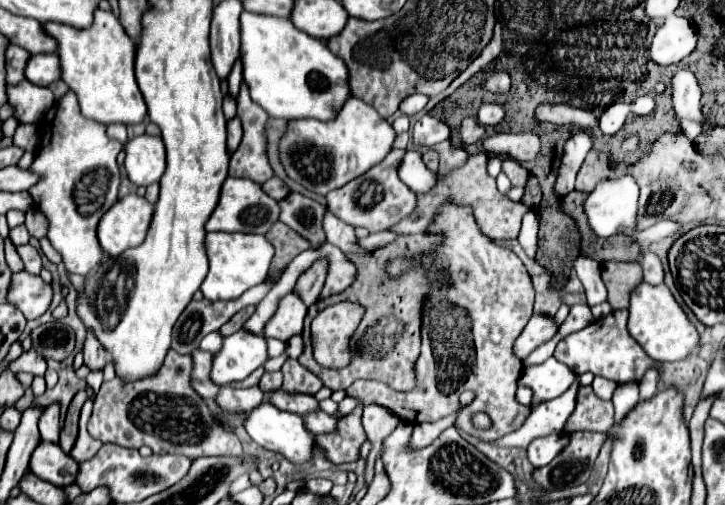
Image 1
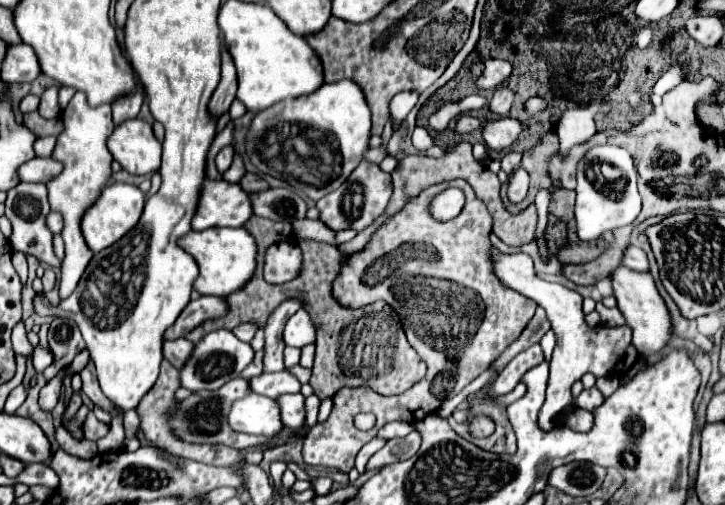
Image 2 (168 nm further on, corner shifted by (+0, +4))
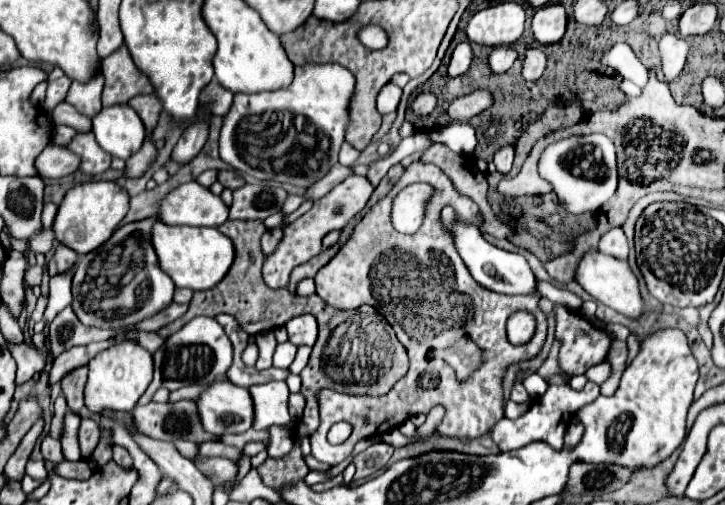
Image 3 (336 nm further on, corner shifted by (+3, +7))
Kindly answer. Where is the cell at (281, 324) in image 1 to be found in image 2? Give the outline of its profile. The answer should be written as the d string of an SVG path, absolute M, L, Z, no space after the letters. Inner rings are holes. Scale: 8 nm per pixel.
M304 309L296 311L284 327L284 343L290 347L304 347L314 343L314 325Z

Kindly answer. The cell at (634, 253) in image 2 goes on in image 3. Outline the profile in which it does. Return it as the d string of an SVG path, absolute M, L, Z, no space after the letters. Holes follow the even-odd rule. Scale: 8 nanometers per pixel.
M611 228L609 232L605 232L601 238L599 238L599 250L605 252L605 254L611 254L611 256L617 256L617 258L627 258L627 238L623 234L621 228Z

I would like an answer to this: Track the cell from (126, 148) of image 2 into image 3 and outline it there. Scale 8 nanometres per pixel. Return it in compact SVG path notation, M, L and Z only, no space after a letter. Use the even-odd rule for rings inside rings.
M115 104L101 108L101 112L93 116L93 134L105 152L127 160L141 148L145 126L129 104Z

